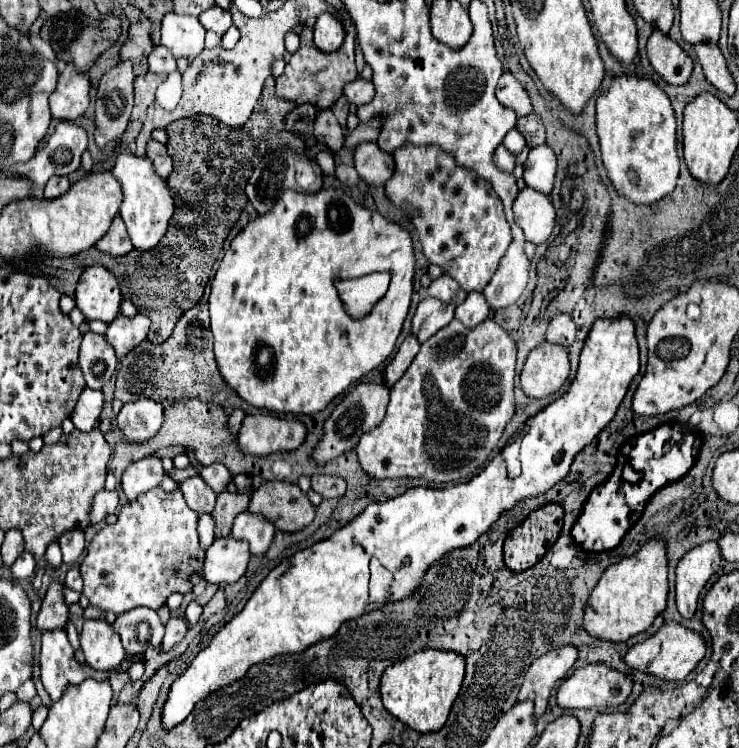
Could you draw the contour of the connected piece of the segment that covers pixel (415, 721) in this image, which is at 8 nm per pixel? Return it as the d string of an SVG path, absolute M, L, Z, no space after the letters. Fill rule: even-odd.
M424 650L412 654L404 662L398 662L382 674L380 694L384 708L400 722L408 724L416 732L438 732L450 714L454 698L458 696L458 682L464 680L464 656L446 650Z

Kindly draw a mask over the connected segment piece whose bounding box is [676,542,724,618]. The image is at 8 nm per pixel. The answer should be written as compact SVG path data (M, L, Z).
M704 542L692 548L676 568L676 604L682 618L692 618L700 592L722 566L722 550L716 542Z

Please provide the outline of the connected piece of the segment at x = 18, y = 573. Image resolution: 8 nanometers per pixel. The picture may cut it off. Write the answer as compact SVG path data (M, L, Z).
M24 552L24 556L20 556L20 560L16 560L10 566L10 574L14 580L22 580L34 572L34 566L36 566L36 562L32 560L32 556L28 556L28 552Z

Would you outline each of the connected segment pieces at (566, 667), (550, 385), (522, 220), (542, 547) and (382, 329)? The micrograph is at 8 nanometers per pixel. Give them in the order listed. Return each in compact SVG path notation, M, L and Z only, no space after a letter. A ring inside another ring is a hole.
M564 644L540 656L528 668L518 700L526 700L528 696L534 696L534 712L536 716L542 716L548 706L548 698L554 686L570 672L576 658L578 658L578 650L572 644Z
M544 342L528 356L520 374L520 386L526 396L540 400L556 394L566 384L568 374L570 360L566 348Z
M524 188L514 204L516 224L524 230L526 240L532 244L542 244L554 230L556 212L548 196L532 188Z
M546 504L532 512L520 528L514 528L504 542L504 564L512 572L524 572L540 562L562 532L562 506Z
M288 190L284 192L284 196L276 202L276 206L272 208L272 212L268 212L268 216L258 216L254 222L246 224L246 228L232 240L230 244L232 252L226 252L216 276L212 280L212 292L210 292L210 324L212 324L212 334L214 334L214 356L216 356L216 364L218 370L224 378L224 382L236 390L236 394L246 400L248 404L252 404L254 408L266 410L270 414L314 414L324 410L334 396L346 392L350 388L350 384L358 382L362 376L366 376L368 372L372 372L374 368L378 368L394 350L396 338L402 330L404 318L408 314L410 308L410 298L412 298L412 276L414 276L414 250L412 250L412 236L398 228L396 224L388 222L384 216L380 216L378 212L370 212L368 208L356 204L352 198L348 198L342 190L320 190L314 196L310 194L302 194L296 190ZM374 272L390 272L390 286L386 290L386 294L374 304L374 308L364 316L364 318L352 318L348 316L348 312L344 310L344 304L340 300L340 294L336 290L336 280L348 280L348 278L362 278Z

